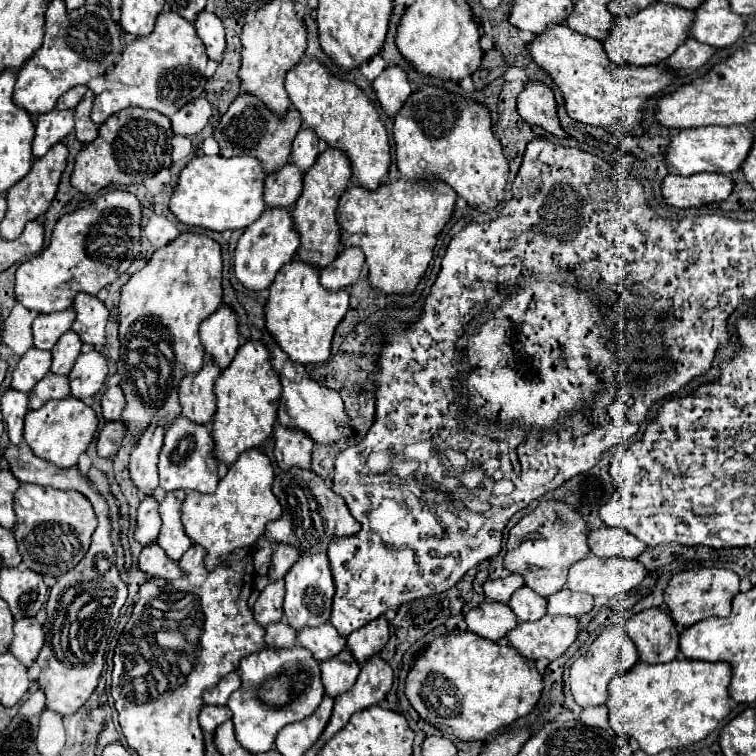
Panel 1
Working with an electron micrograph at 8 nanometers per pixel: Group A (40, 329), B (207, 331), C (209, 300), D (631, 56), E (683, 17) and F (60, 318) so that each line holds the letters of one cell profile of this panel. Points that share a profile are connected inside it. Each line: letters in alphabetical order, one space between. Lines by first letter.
A F
B
C
D E

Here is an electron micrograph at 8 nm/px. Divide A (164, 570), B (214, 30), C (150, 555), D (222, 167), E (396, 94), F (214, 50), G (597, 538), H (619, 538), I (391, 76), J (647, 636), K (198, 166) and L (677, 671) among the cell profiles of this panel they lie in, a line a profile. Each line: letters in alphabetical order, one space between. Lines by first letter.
A C
B F
D K
E I
G H
J
L

